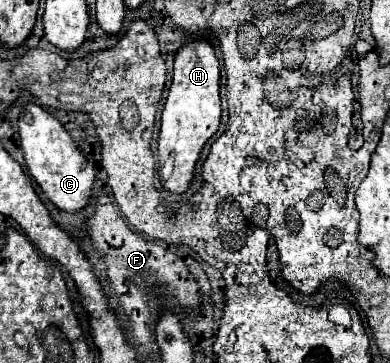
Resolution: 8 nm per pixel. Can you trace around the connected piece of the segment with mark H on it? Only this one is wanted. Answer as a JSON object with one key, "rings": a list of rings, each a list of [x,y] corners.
{"rings":[[[206,38],[186,42],[174,56],[172,84],[160,118],[158,134],[158,154],[160,162],[166,162],[168,154],[174,152],[174,170],[164,188],[170,192],[184,192],[192,180],[194,166],[200,158],[204,144],[214,136],[220,126],[220,66],[212,44]]]}

